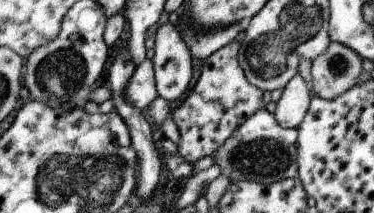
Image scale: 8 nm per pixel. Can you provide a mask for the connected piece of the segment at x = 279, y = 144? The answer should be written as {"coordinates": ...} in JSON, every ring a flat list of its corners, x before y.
{"coordinates":[[266,109,257,110,212,155,215,158,214,162,221,168,223,176,227,176,230,182,247,180,263,185,273,185,274,182,297,176,296,138,297,128,281,127,274,115]]}

